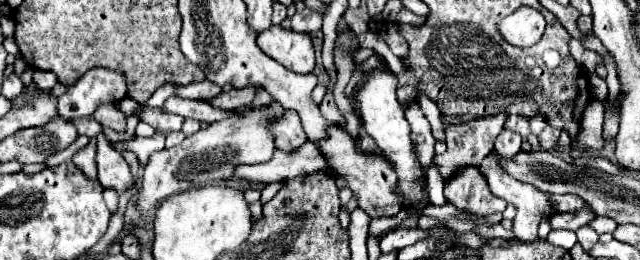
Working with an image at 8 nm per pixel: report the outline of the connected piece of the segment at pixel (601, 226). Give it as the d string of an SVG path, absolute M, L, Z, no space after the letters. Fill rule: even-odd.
M594 216L594 220L590 220L588 226L594 228L598 234L604 234L604 232L614 232L618 224L612 222L608 216Z

